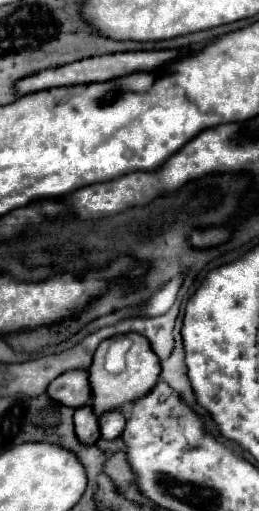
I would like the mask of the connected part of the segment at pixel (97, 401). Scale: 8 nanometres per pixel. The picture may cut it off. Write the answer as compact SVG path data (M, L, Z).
M127 334L127 338L133 342L131 348L129 348L129 354L127 354L127 370L121 372L121 374L109 374L103 364L105 364L105 358L93 358L93 364L89 368L89 384L91 384L91 408L95 412L95 416L101 416L105 412L111 412L111 410L117 410L129 402L135 402L137 398L145 396L159 380L159 372L161 372L161 366L159 366L159 358L157 354L151 350L149 346L149 340L141 334Z

